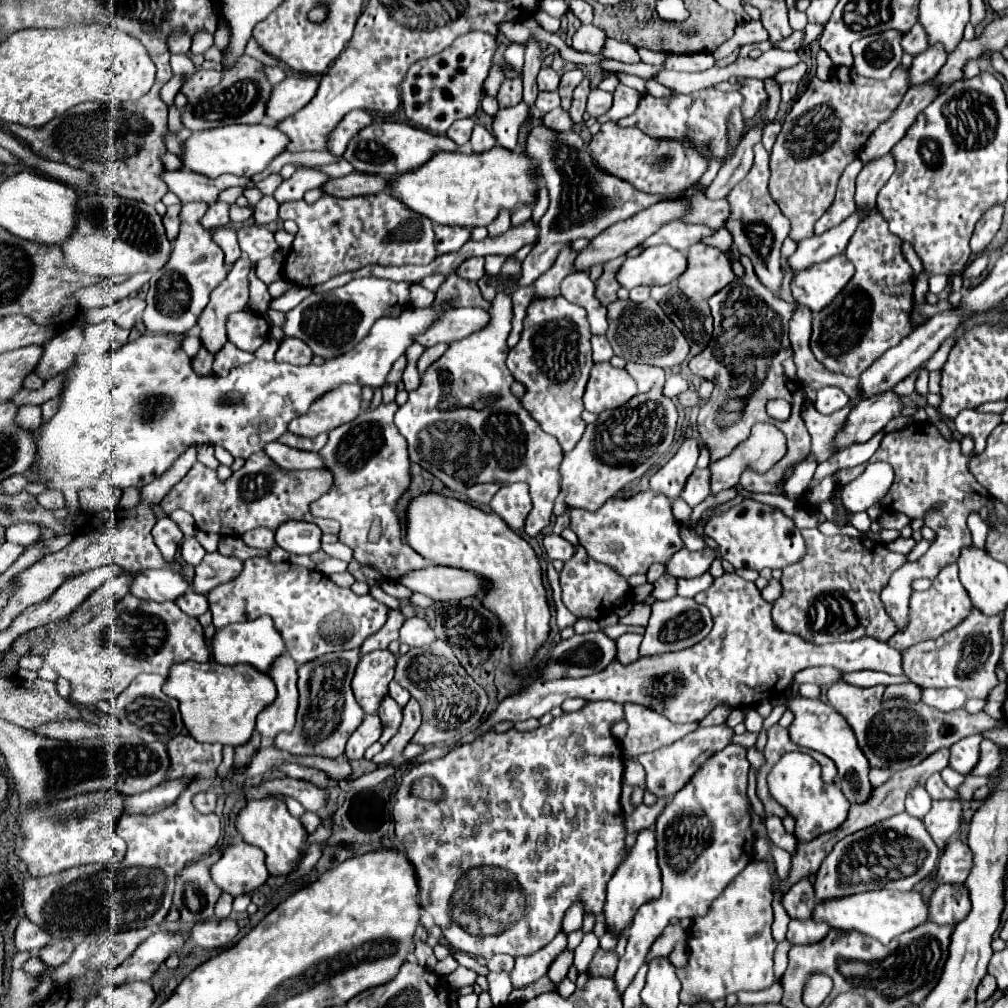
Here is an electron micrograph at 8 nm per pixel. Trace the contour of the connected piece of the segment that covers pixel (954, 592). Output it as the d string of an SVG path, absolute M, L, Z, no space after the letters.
M946 564L940 570L940 574L934 578L930 590L914 592L914 598L910 598L910 626L906 628L906 634L896 632L894 638L890 638L890 646L894 646L896 650L906 650L912 644L942 636L946 630L952 630L954 626L958 626L958 622L962 622L962 618L966 618L966 614L970 612L970 606L972 602L958 578L958 566Z

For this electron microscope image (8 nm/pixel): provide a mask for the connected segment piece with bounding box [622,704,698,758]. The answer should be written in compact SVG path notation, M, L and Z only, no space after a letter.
M624 704L624 712L628 734L622 740L622 748L624 754L632 758L670 746L698 728L698 724L674 724L666 716L654 714L654 710L646 710L638 704Z

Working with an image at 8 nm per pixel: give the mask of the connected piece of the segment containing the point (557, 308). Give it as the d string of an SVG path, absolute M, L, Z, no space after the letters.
M562 296L556 300L534 300L528 308L520 342L508 352L508 370L526 386L526 394L520 400L522 406L544 432L558 438L564 452L576 446L586 428L580 414L584 410L584 386L594 366L590 338L592 334L584 308Z

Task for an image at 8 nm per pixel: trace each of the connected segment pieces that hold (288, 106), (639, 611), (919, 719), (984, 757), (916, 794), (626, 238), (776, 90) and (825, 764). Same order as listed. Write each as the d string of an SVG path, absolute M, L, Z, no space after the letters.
M292 74L278 86L274 86L274 94L270 96L270 106L266 116L282 122L284 118L302 110L318 92L320 80L310 74Z
M634 604L632 612L624 618L618 618L618 624L626 624L626 626L646 626L648 624L648 616L650 616L650 606L646 604Z
M836 682L828 688L826 698L830 706L834 706L848 724L852 726L858 746L868 758L872 768L886 768L886 770L904 770L908 766L920 764L930 754L950 748L960 738L966 738L970 734L980 734L986 728L998 726L1000 722L990 718L986 712L968 714L964 708L942 712L936 710L924 702L906 702L904 698L892 698L884 700L886 686L874 686L874 688L858 688L844 682Z
M982 740L980 744L980 760L974 766L974 770L970 774L974 776L988 776L992 770L996 770L1002 762L1002 754L1000 754L1000 746L990 742L990 740Z
M916 786L916 788L910 790L908 796L906 796L906 812L908 812L910 816L922 818L922 814L928 814L930 802L932 802L932 798L930 798L930 794L926 792L926 788L924 788L924 786Z
M678 200L678 202L660 202L660 204L654 204L650 206L648 210L642 210L638 214L634 214L634 218L628 218L628 220L622 220L610 228L606 228L602 234L598 234L598 238L590 240L586 248L582 248L574 260L574 270L580 270L586 268L592 268L594 264L604 264L608 260L614 260L618 256L624 256L626 252L630 252L632 248L640 246L650 234L654 234L654 230L658 230L658 226L670 222L670 220L678 220L682 214L686 212L686 200Z
M766 78L764 84L770 100L770 118L774 118L778 112L778 104L781 102L781 86L771 78Z
M806 750L810 756L814 756L816 758L816 762L822 766L822 780L826 782L826 784L832 784L834 780L836 780L836 766L834 766L834 762L828 758L828 756L824 756L824 754L820 754L820 752L812 752L812 750Z

